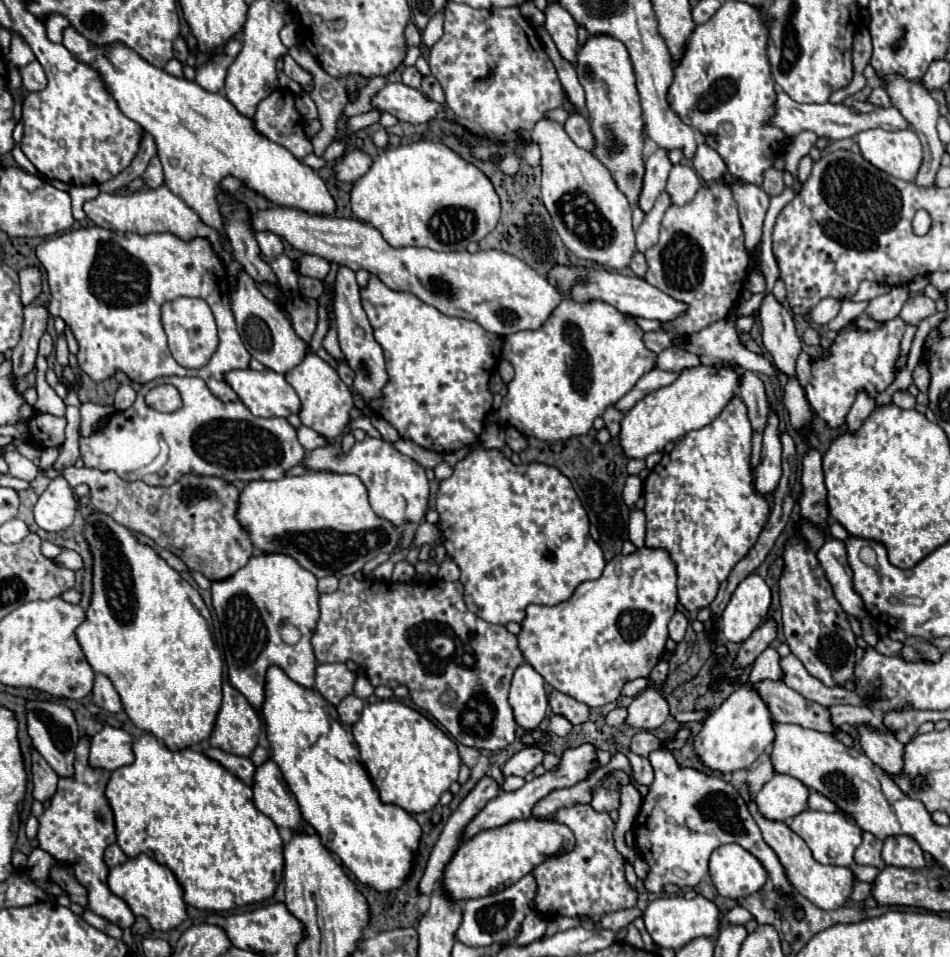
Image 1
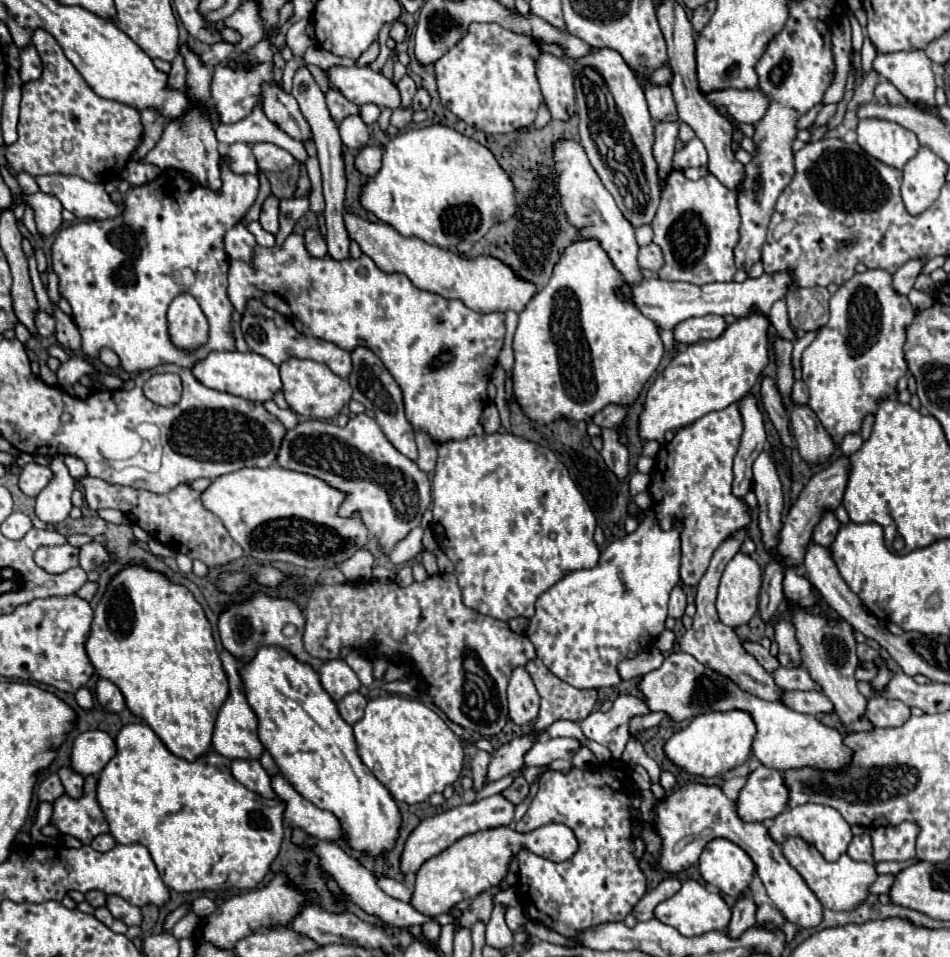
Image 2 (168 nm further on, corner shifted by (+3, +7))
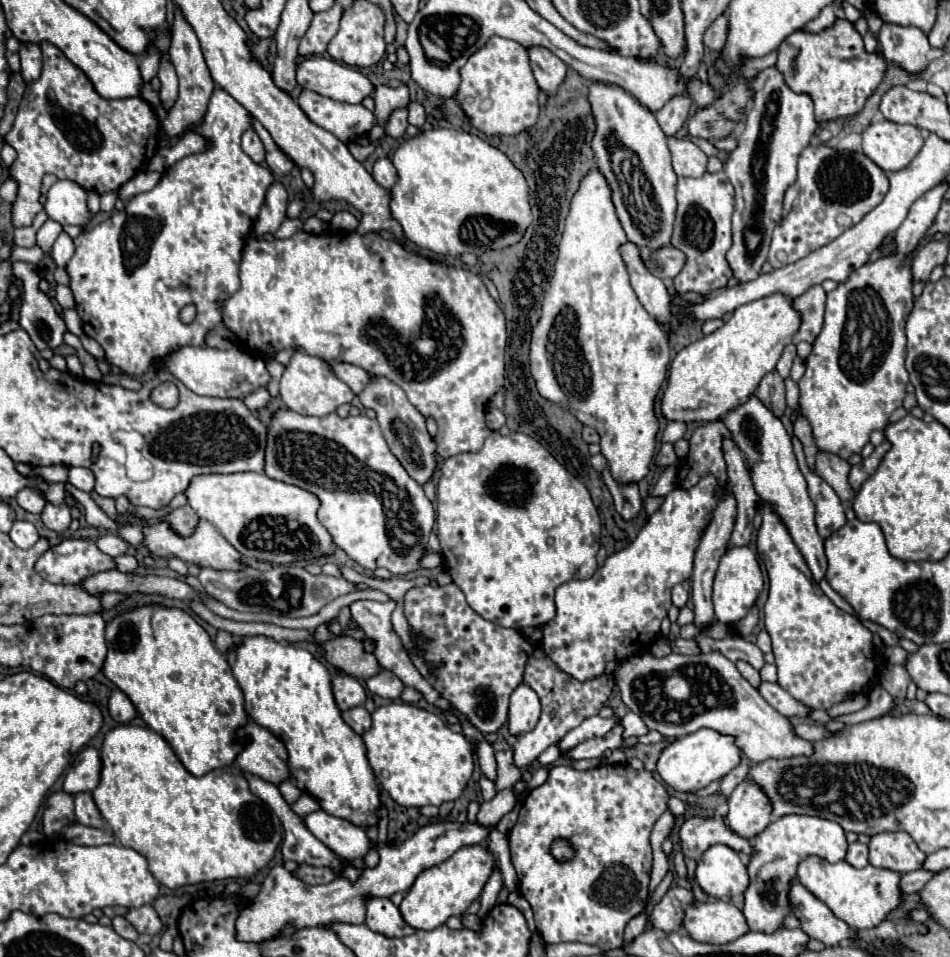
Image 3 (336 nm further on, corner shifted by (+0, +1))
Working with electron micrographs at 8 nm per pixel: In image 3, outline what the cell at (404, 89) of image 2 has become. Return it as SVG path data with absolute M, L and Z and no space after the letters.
M407 109L393 111L391 119L385 125L385 135L393 137L393 139L399 139L399 137L405 135L405 129L407 129Z

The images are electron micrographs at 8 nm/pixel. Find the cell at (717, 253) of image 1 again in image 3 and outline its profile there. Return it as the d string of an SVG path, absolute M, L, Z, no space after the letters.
M723 171L703 173L697 179L679 177L677 181L677 219L671 245L687 255L683 271L675 277L675 287L679 293L711 293L723 289L733 277L733 271L725 259L731 247L731 215L735 205L733 187Z

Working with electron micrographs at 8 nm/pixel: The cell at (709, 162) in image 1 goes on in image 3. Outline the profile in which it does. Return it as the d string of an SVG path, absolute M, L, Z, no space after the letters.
M669 137L669 149L673 155L673 169L679 177L699 177L705 173L707 155L695 143Z

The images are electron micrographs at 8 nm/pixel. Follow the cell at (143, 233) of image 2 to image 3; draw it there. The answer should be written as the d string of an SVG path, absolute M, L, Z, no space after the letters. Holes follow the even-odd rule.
M215 89L213 95L211 95L211 101L207 105L207 113L203 115L203 121L201 125L195 127L195 133L199 133L201 137L205 137L209 141L209 145L205 147L205 151L201 153L193 153L193 155L187 155L183 157L181 161L177 161L173 167L169 167L161 181L155 185L155 189L151 191L145 191L145 193L139 193L135 197L131 197L127 201L127 207L121 211L121 213L113 213L107 221L99 223L97 227L93 229L87 229L83 231L79 237L75 237L75 255L71 257L71 261L67 263L67 273L71 277L71 291L75 295L75 303L77 303L77 311L79 315L83 317L85 321L85 333L89 337L93 337L105 351L105 357L111 365L119 367L123 373L127 375L133 375L133 377L141 377L143 373L147 373L149 369L153 369L153 359L159 359L159 357L165 357L167 353L171 353L173 349L179 349L183 345L193 345L193 347L203 347L205 345L205 333L209 329L213 329L215 325L221 323L221 311L219 311L219 303L227 297L231 297L237 289L239 289L239 263L241 263L241 253L243 253L243 247L247 243L247 239L243 235L249 235L253 231L253 221L257 219L259 215L259 207L263 205L263 199L265 199L265 193L269 189L269 185L273 183L273 173L255 163L249 155L243 153L241 149L241 135L251 129L251 119L249 119L249 111L243 109L227 91L223 89ZM189 303L195 303L197 307L197 317L193 323L183 323L179 319L179 311L189 305Z

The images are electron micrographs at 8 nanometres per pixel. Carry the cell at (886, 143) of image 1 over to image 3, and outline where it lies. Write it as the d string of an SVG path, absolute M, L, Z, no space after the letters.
M879 121L863 131L863 153L883 171L899 171L913 161L923 141L923 133L915 125Z

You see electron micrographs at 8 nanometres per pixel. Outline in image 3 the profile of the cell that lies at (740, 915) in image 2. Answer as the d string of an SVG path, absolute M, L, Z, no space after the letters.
M785 815L769 823L765 831L761 831L755 837L753 855L749 857L747 863L747 873L751 883L745 891L743 915L751 931L773 933L783 927L783 919L793 913L793 907L789 903L789 891L791 891L791 881L797 879L797 865L803 859L807 859L809 855L817 855L821 859L837 863L845 859L845 853L847 853L845 831L835 821L807 817L807 815Z

